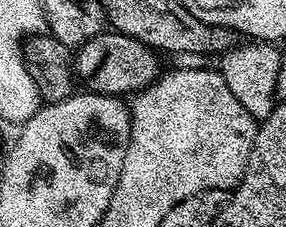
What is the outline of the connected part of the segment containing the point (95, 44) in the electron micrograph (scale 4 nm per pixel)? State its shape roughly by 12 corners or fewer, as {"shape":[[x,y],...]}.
{"shape":[[95,34],[74,54],[89,91],[128,96],[162,73],[161,55],[125,34]]}

